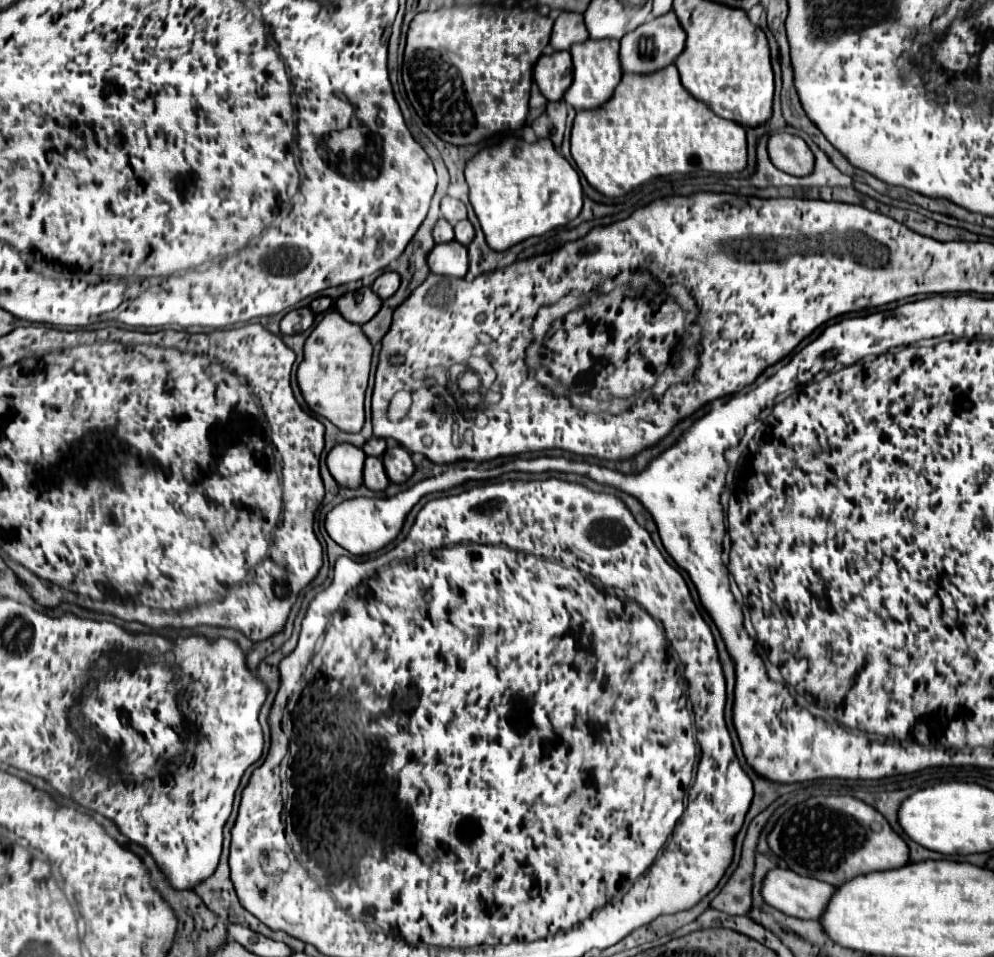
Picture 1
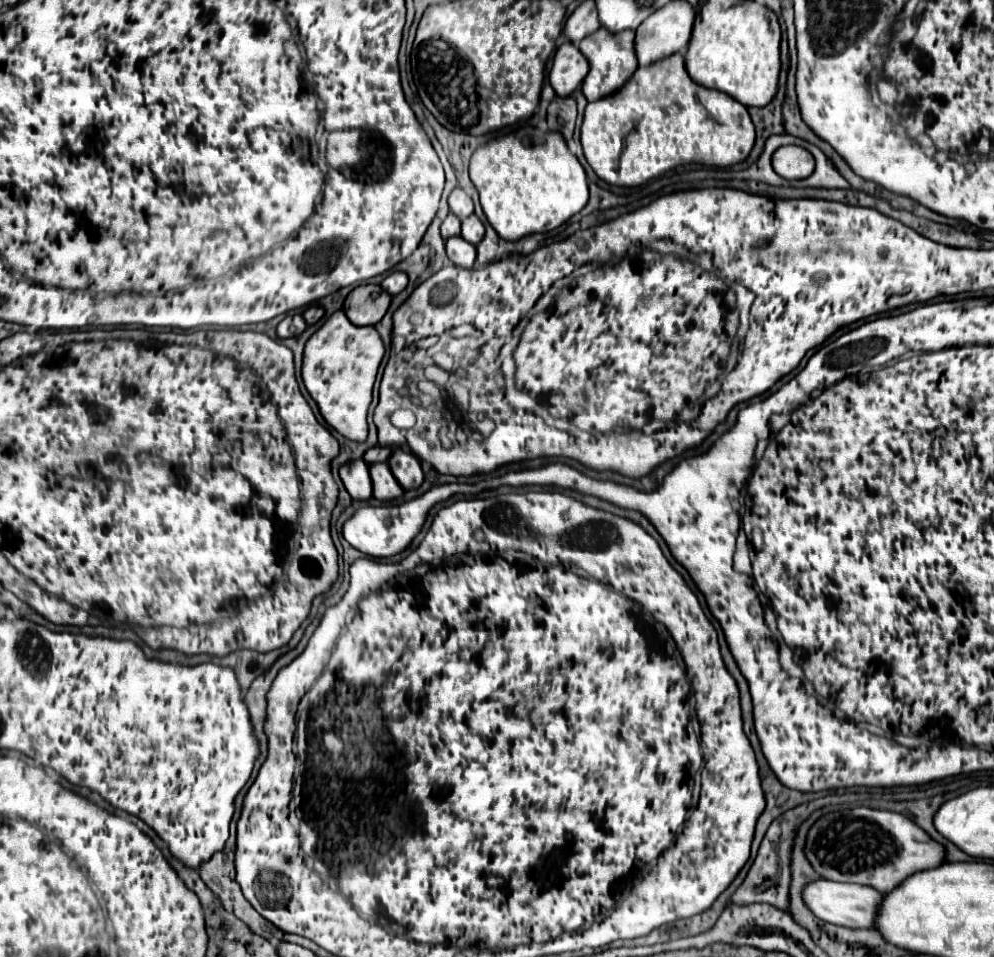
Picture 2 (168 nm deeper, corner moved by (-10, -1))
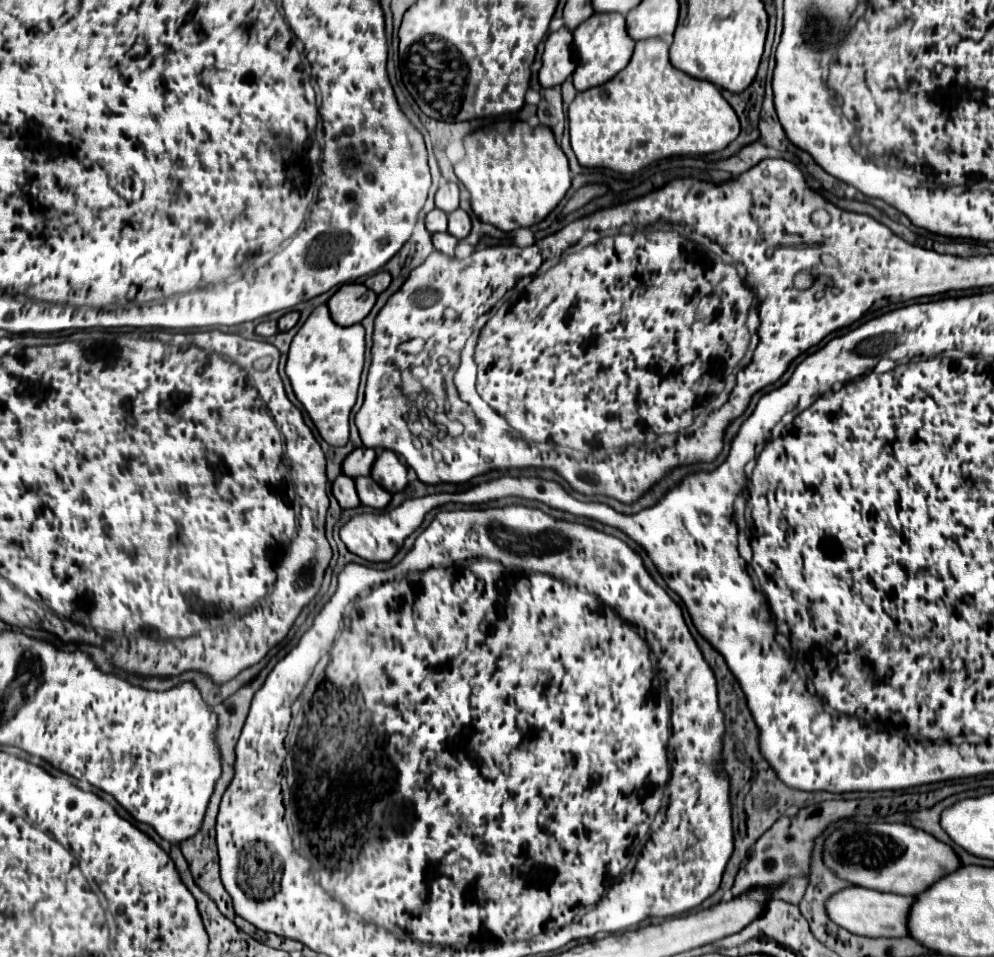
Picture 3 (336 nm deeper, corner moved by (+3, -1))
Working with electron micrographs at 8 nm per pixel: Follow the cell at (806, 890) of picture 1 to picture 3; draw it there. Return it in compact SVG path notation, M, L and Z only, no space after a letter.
M852 886L852 888L842 888L834 892L824 902L824 910L834 924L846 928L852 934L870 936L870 938L878 938L878 936L900 938L900 936L906 936L906 914L908 914L910 904L912 904L912 896L884 894L878 890L864 888L864 886Z

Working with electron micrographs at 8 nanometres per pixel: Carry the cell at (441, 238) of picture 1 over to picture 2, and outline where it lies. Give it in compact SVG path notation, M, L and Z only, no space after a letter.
M449 214L443 224L441 224L441 236L443 240L451 238L451 236L459 236L461 234L461 220L455 214Z

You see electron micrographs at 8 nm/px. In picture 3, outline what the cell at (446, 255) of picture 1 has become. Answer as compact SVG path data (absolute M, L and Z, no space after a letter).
M442 232L442 234L434 234L432 236L432 242L434 242L434 248L438 250L438 252L442 252L442 254L446 254L446 256L454 256L454 248L456 248L456 244L458 244L458 240L452 236L452 234L448 234L448 232Z

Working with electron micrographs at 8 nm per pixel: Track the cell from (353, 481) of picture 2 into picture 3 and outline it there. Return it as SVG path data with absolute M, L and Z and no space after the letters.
M340 474L334 484L332 484L332 494L338 500L338 504L342 508L356 508L360 504L356 488L354 488L354 480L346 474Z

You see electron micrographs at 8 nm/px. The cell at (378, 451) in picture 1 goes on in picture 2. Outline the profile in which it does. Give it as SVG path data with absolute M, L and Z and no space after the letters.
M373 446L363 454L363 460L367 464L375 464L375 462L387 462L389 456L391 456L391 448L389 446Z

